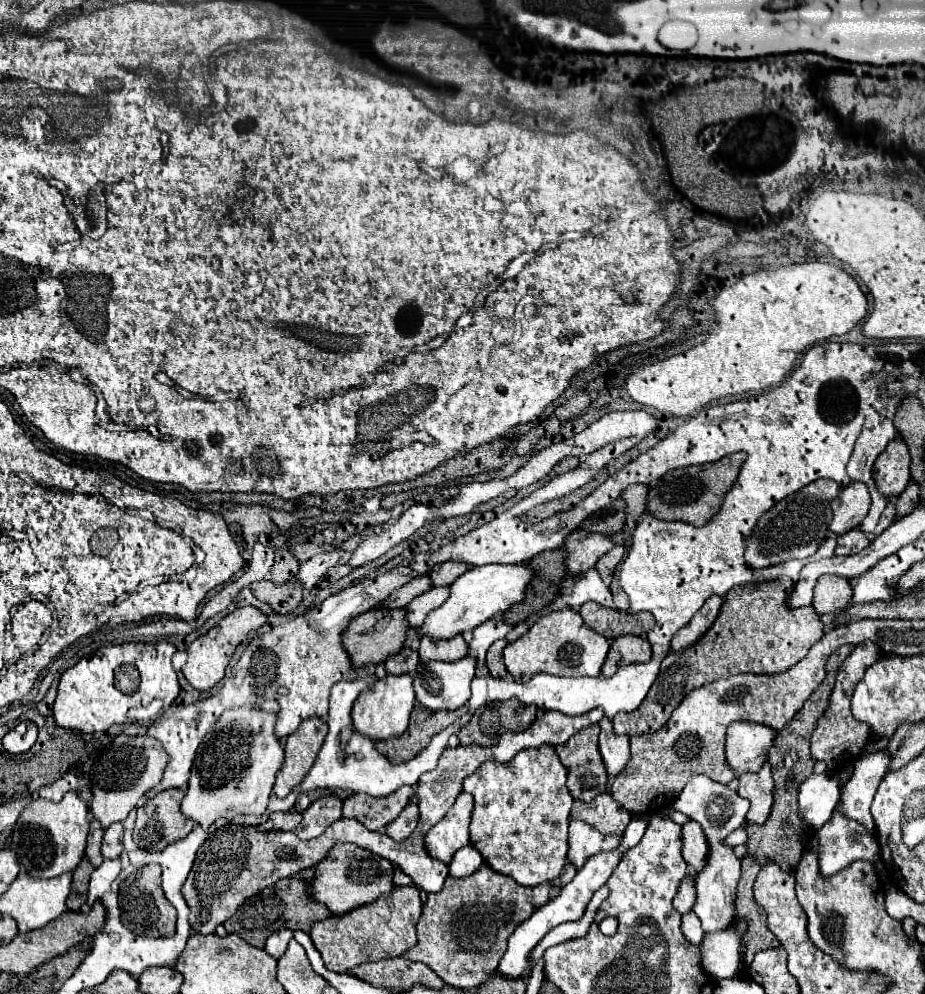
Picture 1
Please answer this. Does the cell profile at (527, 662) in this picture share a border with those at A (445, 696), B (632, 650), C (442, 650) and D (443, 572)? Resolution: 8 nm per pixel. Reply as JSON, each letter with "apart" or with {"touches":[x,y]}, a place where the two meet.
{"A":"apart","B":{"touches":[605,658]},"C":"apart","D":"apart"}

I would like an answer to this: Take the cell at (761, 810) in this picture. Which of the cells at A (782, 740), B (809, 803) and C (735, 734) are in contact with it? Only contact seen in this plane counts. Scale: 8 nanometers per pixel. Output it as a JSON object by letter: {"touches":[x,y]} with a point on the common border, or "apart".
{"A":{"touches":[773,796]},"B":"apart","C":{"touches":[752,771]}}

